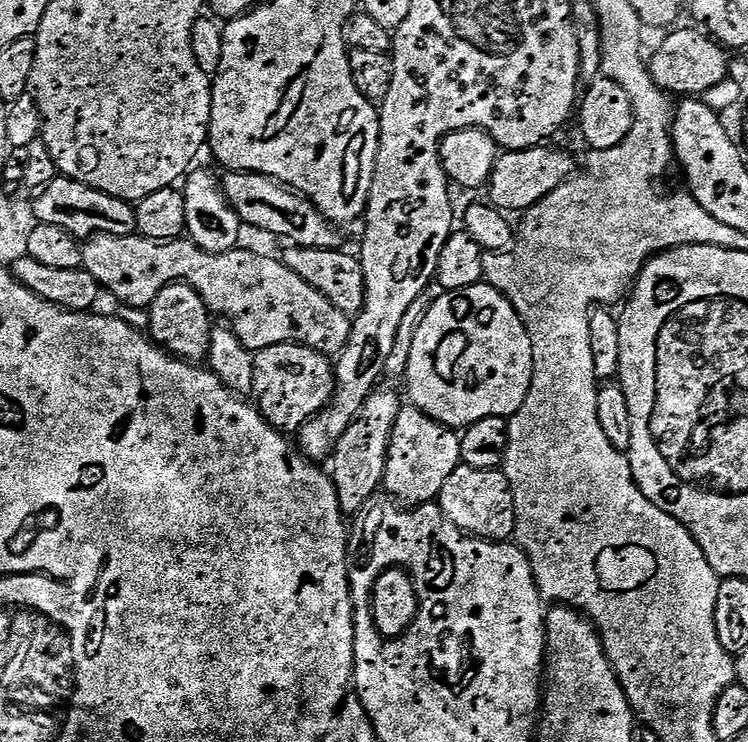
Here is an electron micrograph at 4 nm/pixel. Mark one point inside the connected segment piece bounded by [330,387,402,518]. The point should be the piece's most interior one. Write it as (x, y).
(358, 459)

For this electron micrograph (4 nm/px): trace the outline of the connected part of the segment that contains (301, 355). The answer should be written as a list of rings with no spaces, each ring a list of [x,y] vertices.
[[[279,344],[264,348],[255,353],[252,359],[252,392],[256,395],[255,407],[274,428],[281,430],[298,430],[312,417],[325,411],[334,392],[334,364],[327,355],[315,352],[301,344]]]

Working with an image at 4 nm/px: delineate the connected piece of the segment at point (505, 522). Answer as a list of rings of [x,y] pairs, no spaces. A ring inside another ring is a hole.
[[[461,464],[454,474],[450,474],[450,478],[446,478],[446,482],[442,482],[438,503],[445,520],[477,540],[504,542],[515,533],[516,511],[512,487],[508,485],[503,471],[478,470]]]

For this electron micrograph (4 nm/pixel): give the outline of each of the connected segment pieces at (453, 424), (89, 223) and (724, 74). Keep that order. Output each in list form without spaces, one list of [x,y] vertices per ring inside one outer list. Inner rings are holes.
[[[486,282],[466,286],[453,292],[441,291],[440,297],[429,306],[424,308],[422,315],[416,324],[408,345],[408,396],[411,407],[422,410],[430,418],[434,418],[436,423],[445,424],[453,430],[463,430],[468,425],[478,422],[482,418],[491,416],[503,416],[511,418],[519,412],[520,407],[524,405],[524,400],[528,397],[528,391],[532,385],[532,371],[534,370],[534,350],[532,349],[532,340],[528,336],[526,326],[522,318],[514,310],[511,302],[500,293],[496,288],[491,288]]]
[[[54,179],[37,196],[40,197],[30,204],[37,221],[58,226],[77,238],[127,236],[135,227],[136,209],[129,201],[100,192],[77,180]]]
[[[695,27],[692,28],[684,28],[681,32],[669,31],[667,33],[669,36],[657,46],[656,53],[652,56],[652,64],[650,63],[652,81],[660,87],[661,92],[665,94],[673,92],[676,98],[703,97],[704,93],[730,76],[729,53],[711,36]]]

